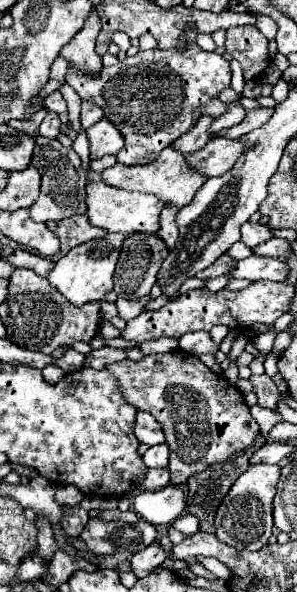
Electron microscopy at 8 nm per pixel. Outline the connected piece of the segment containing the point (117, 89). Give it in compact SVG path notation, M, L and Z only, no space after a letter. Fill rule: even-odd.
M187 24L185 26L185 48L173 48L173 52L165 52L159 48L137 52L135 56L127 56L125 60L119 60L113 66L103 66L97 76L83 74L81 70L75 70L73 66L69 66L69 72L65 76L67 84L81 96L81 100L93 102L99 108L103 108L105 118L123 134L125 146L117 154L117 162L127 164L127 166L141 166L141 164L153 162L161 154L161 150L173 144L173 140L193 130L193 124L197 124L197 118L203 116L201 108L209 100L217 98L223 88L229 86L231 82L229 62L217 52L201 50L195 38L197 38L197 26Z

